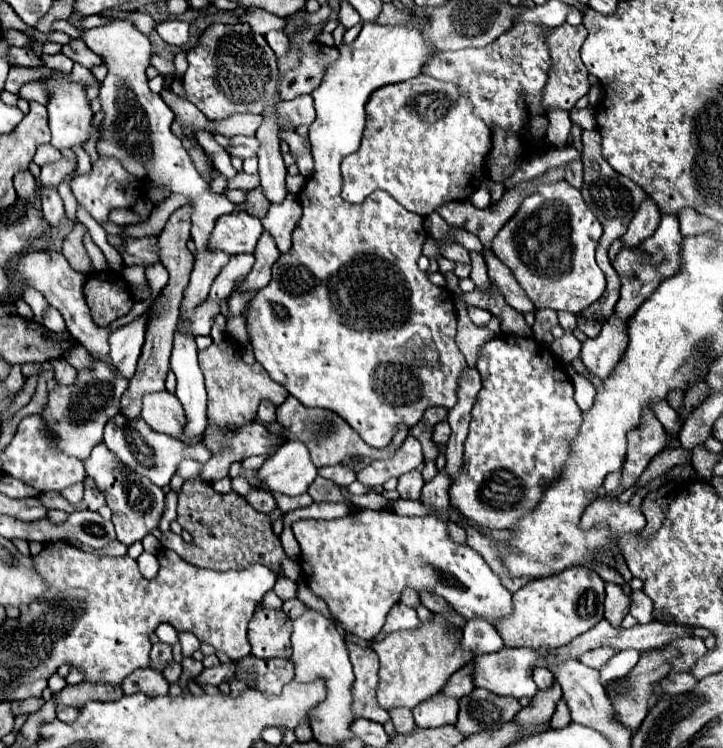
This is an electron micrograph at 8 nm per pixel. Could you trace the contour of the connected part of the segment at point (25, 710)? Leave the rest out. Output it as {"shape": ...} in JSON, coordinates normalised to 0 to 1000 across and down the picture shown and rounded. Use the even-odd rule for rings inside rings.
{"shape":[[[36,934],[36,937],[17,937],[19,956],[41,956],[50,953],[61,943],[61,934]]]}

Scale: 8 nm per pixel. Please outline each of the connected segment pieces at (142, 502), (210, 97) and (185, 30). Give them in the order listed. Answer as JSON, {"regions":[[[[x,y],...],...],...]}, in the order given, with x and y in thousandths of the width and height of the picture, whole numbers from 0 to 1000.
{"regions":[[[[144,592],[133,595],[127,600],[127,608],[116,616],[122,638],[133,643],[133,651],[144,659],[149,678],[155,680],[155,699],[160,705],[163,723],[183,729],[188,723],[196,723],[210,707],[219,705],[224,686],[227,686],[227,659],[221,651],[207,646],[202,638],[194,638],[174,627],[149,600]]],[[[343,31],[288,36],[277,49],[277,60],[260,68],[260,84],[263,90],[252,103],[257,132],[268,138],[290,162],[326,151],[357,154],[362,151],[368,135],[379,127],[385,106],[382,74],[365,47],[351,44]]],[[[241,25],[241,28],[227,28],[216,36],[219,47],[235,57],[235,60],[257,60],[260,57],[260,49],[263,49],[263,33],[257,28],[249,28],[249,25]]]]}

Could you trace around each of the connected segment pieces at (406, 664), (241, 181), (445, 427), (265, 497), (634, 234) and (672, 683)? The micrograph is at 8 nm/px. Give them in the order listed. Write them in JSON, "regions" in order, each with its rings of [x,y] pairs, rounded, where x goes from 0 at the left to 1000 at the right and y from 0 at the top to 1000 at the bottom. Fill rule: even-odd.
{"regions":[[[[603,822],[600,833],[584,833],[584,838],[575,844],[539,846],[531,857],[515,862],[526,878],[526,910],[520,918],[520,934],[528,948],[573,948],[578,940],[609,926],[611,918],[620,913],[622,902],[628,902],[639,889],[653,884],[653,876],[639,870],[633,854],[617,852],[617,838],[617,828],[611,822]]],[[[331,230],[324,238],[317,239],[314,253],[349,254],[360,249],[360,237],[357,233],[344,234],[339,230]]],[[[609,563],[609,566],[600,571],[600,584],[598,584],[598,590],[600,590],[603,595],[617,595],[620,587],[622,587],[622,568],[620,568],[620,563]]],[[[346,654],[346,656],[337,662],[337,667],[340,667],[354,683],[368,686],[368,689],[371,689],[373,683],[382,680],[382,670],[379,670],[379,664],[376,664],[373,659],[362,656],[362,654]]],[[[893,263],[888,269],[888,274],[882,277],[882,282],[877,285],[877,293],[871,295],[869,301],[869,309],[866,314],[860,314],[860,322],[866,330],[880,330],[885,328],[893,317],[899,317],[907,303],[913,298],[913,282],[910,282],[910,274]]],[[[929,900],[921,902],[916,910],[916,921],[927,929],[941,929],[941,926],[952,926],[960,921],[960,916],[965,913],[965,908],[957,900]]]]}

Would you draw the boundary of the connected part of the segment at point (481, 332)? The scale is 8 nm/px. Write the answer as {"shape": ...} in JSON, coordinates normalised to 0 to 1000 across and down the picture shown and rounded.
{"shape":[[[633,416],[633,448],[631,448],[631,461],[636,464],[636,469],[642,472],[647,491],[658,491],[658,480],[661,480],[661,467],[692,448],[692,432],[689,426],[680,426],[678,434],[672,437],[658,437],[650,426],[645,416]]]}

